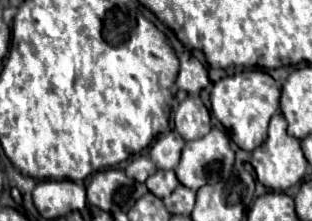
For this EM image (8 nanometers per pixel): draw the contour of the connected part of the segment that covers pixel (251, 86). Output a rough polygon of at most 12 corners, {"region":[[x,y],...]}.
{"region":[[247,69],[213,85],[211,111],[243,151],[267,139],[279,83]]}

